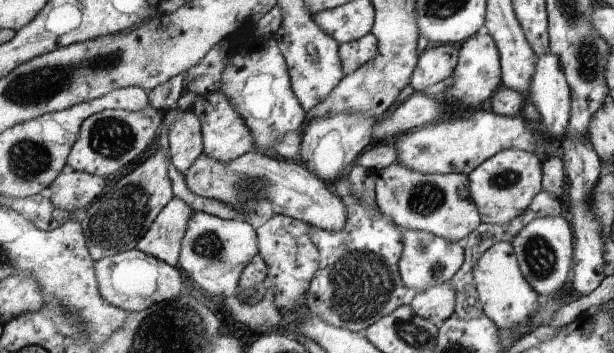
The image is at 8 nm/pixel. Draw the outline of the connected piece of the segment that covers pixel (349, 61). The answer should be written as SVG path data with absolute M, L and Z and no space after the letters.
M374 33L367 34L364 38L341 45L340 56L343 62L344 74L354 74L368 62L378 56L379 40Z

